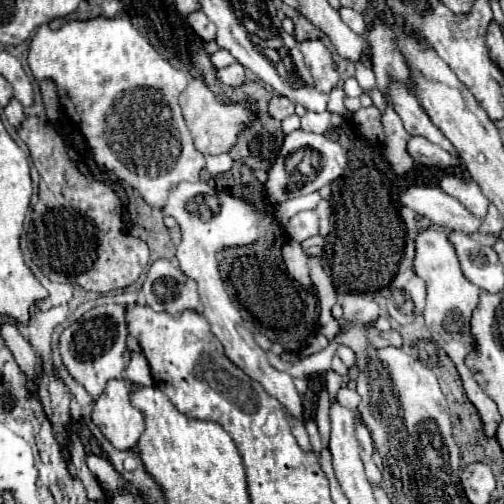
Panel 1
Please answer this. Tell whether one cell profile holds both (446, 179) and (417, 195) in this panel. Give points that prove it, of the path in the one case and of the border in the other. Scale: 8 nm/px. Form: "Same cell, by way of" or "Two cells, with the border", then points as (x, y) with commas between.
Two cells, with the border (436, 183), (447, 194), (459, 200), (473, 216), (482, 219)

